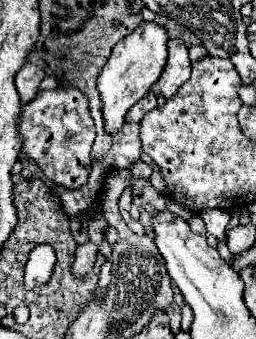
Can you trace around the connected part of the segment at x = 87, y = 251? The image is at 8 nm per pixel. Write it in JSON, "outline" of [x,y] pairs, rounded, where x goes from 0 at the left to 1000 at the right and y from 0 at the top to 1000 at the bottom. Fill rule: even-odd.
{"outline":[[[352,711],[328,723],[305,723],[297,735],[297,770],[281,782],[281,805],[289,811],[336,811],[352,805],[352,794],[375,776],[375,752],[383,752],[383,729],[359,723]]]}

